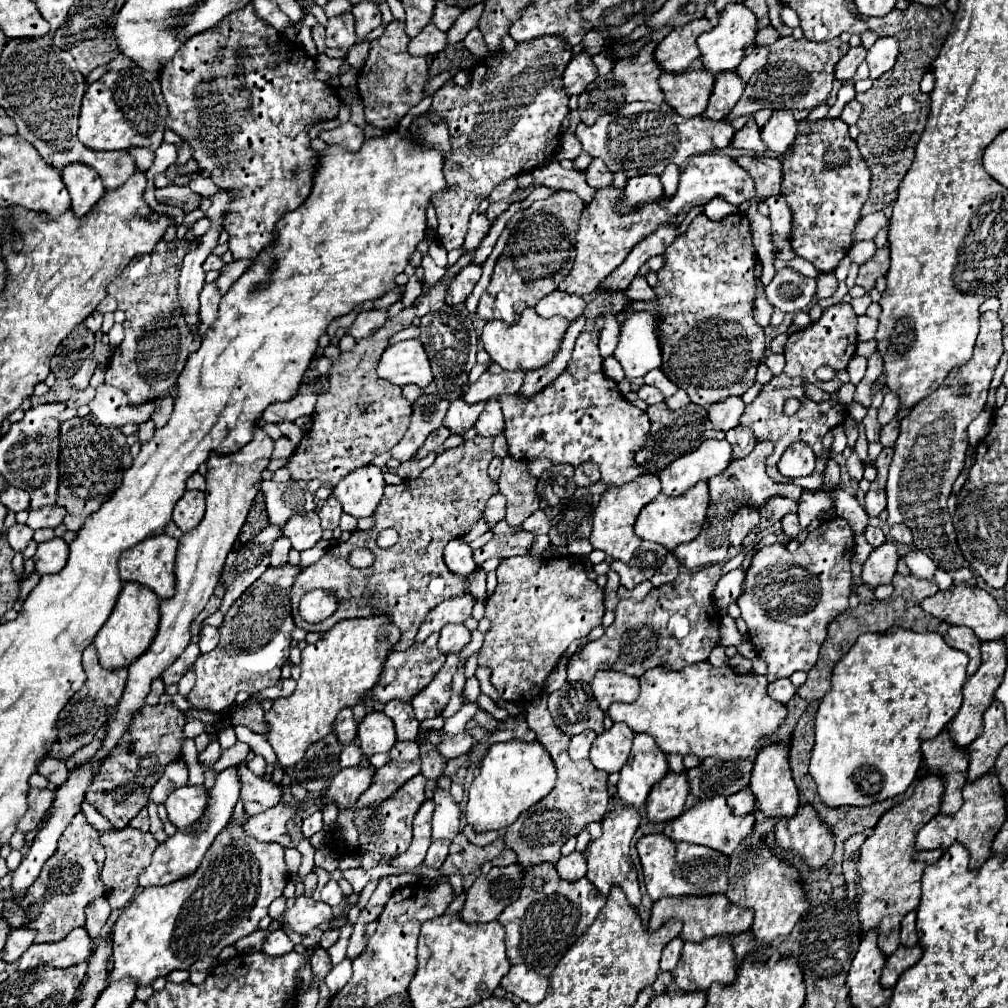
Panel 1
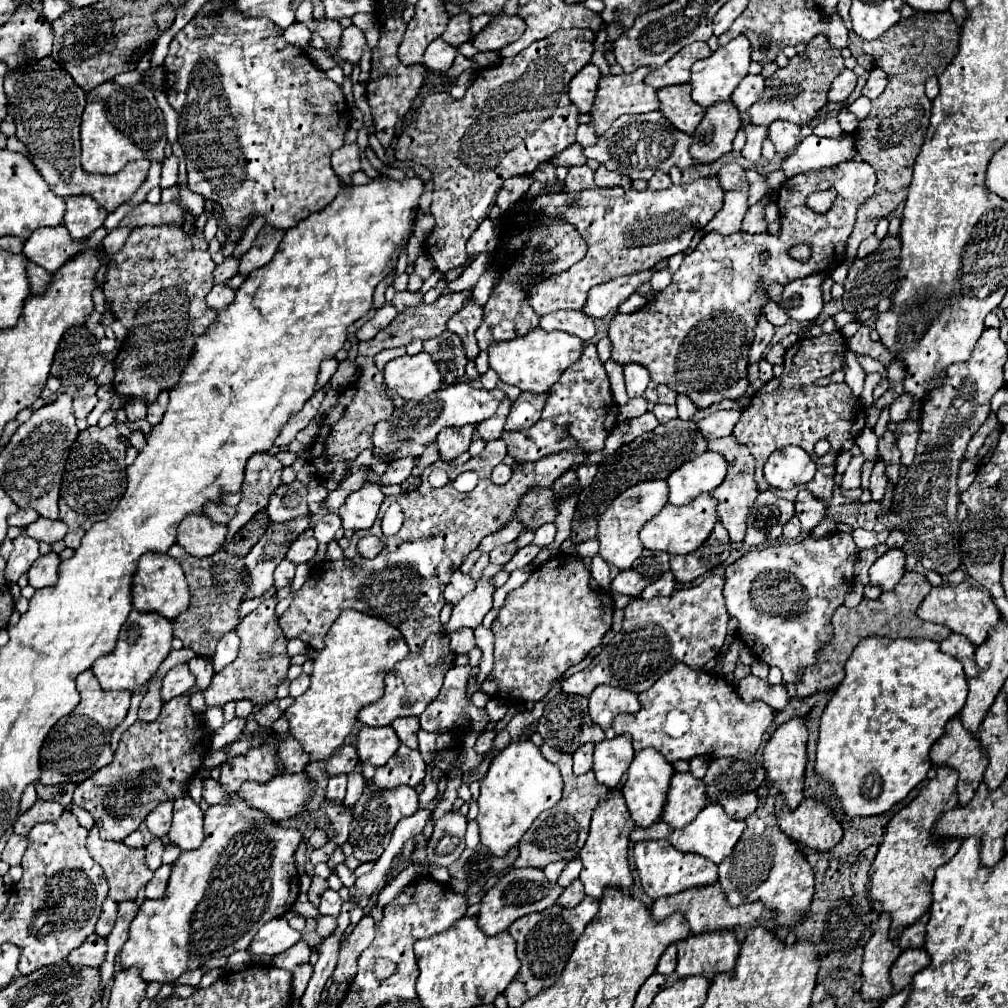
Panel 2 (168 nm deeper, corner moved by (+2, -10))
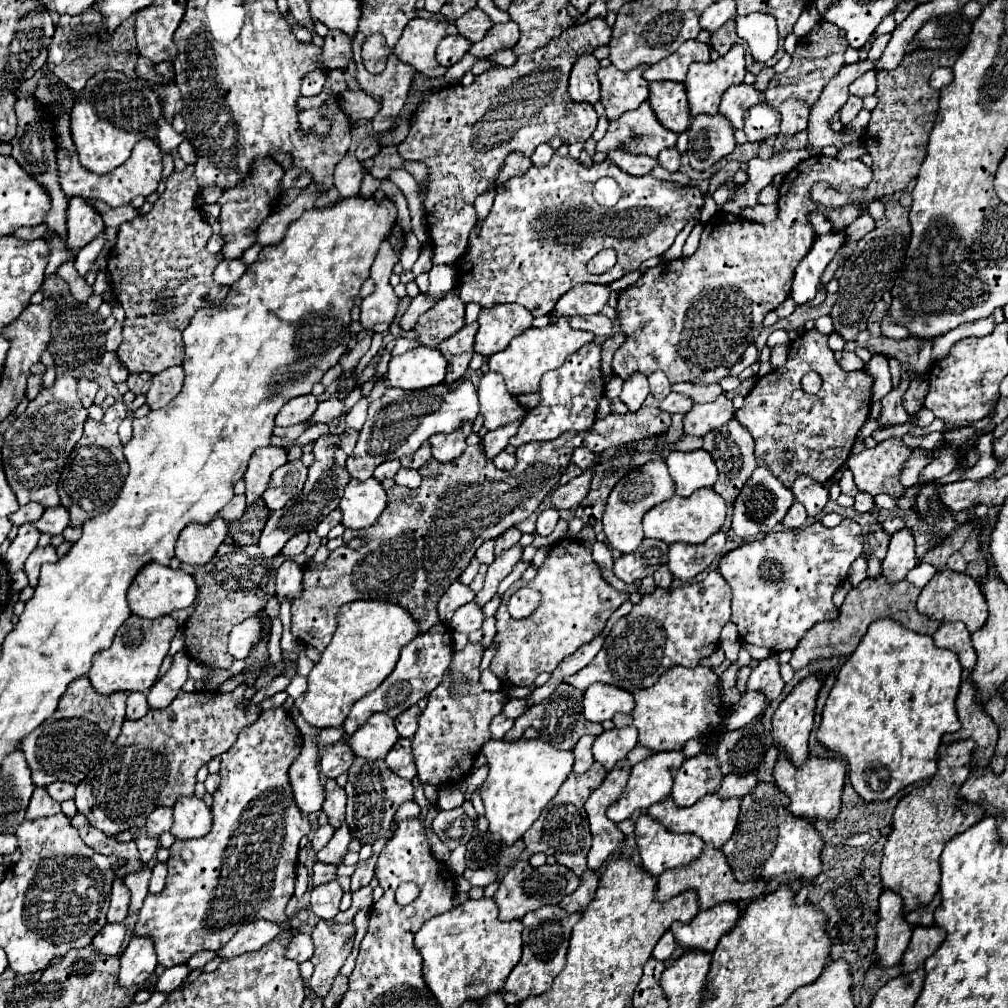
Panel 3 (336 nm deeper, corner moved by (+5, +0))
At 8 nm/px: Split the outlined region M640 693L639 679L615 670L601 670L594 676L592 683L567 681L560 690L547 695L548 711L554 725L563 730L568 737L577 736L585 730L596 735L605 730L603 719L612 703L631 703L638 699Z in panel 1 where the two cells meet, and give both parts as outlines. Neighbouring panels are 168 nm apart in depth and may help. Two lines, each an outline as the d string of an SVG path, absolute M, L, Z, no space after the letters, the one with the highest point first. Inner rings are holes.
M601 670L591 683L592 692L598 707L607 713L612 703L631 703L640 693L639 679L615 670Z
M567 681L560 690L547 695L547 704L554 725L568 737L585 730L599 735L605 730L603 719L606 713L598 707L591 683Z

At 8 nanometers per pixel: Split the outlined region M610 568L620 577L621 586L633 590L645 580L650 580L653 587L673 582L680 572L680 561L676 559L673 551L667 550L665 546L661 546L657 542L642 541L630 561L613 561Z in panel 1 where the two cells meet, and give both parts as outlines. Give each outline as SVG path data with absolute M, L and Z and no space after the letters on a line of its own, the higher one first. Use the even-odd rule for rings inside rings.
M642 541L630 561L613 561L610 568L620 577L621 586L633 590L645 580L650 580L662 568L668 551L657 542Z
M668 551L666 561L662 563L662 568L654 573L654 576L650 578L650 582L652 582L653 587L664 585L665 583L671 583L676 579L679 572L680 561L676 559L673 551Z

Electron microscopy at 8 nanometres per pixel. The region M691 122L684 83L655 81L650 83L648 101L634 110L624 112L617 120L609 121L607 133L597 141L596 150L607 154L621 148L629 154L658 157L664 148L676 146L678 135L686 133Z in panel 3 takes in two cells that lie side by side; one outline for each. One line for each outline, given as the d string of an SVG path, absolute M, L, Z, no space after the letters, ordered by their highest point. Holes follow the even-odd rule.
M671 81L650 83L648 102L657 121L667 130L677 135L688 131L692 119L684 83Z
M645 101L638 108L624 112L617 120L609 121L607 133L601 140L597 141L596 150L607 154L609 151L621 148L622 151L629 152L629 154L658 157L664 148L676 146L677 139L676 133L667 130L657 121L651 105Z

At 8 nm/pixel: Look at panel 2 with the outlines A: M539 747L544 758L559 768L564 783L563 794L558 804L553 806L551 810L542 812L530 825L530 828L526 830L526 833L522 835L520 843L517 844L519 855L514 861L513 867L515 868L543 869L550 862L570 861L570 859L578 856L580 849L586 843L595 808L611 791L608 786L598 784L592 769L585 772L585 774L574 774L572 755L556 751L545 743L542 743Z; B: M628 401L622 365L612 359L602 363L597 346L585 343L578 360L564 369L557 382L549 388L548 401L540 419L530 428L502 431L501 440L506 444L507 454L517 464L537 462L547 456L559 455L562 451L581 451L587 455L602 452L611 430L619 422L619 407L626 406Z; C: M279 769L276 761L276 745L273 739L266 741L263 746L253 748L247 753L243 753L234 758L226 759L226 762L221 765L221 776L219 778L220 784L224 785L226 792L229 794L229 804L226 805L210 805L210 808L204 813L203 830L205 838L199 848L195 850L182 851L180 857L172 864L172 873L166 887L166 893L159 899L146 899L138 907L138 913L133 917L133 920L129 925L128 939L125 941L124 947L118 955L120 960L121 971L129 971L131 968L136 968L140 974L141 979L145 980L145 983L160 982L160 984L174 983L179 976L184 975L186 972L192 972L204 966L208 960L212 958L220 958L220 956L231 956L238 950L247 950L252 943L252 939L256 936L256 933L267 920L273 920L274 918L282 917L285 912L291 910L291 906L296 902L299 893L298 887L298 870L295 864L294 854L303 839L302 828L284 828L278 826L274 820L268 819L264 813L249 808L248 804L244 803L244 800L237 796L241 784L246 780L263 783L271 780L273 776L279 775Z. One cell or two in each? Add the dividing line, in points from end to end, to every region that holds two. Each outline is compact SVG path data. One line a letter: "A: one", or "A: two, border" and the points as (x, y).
A: one
B: two, border (603, 363), (613, 400), (619, 406)
C: one

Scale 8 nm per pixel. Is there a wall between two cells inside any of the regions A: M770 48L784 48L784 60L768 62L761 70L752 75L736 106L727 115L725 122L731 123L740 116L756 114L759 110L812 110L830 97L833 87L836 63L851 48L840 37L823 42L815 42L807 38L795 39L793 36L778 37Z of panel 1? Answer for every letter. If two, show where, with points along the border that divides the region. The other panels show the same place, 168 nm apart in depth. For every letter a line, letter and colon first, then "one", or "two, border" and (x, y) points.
A: one

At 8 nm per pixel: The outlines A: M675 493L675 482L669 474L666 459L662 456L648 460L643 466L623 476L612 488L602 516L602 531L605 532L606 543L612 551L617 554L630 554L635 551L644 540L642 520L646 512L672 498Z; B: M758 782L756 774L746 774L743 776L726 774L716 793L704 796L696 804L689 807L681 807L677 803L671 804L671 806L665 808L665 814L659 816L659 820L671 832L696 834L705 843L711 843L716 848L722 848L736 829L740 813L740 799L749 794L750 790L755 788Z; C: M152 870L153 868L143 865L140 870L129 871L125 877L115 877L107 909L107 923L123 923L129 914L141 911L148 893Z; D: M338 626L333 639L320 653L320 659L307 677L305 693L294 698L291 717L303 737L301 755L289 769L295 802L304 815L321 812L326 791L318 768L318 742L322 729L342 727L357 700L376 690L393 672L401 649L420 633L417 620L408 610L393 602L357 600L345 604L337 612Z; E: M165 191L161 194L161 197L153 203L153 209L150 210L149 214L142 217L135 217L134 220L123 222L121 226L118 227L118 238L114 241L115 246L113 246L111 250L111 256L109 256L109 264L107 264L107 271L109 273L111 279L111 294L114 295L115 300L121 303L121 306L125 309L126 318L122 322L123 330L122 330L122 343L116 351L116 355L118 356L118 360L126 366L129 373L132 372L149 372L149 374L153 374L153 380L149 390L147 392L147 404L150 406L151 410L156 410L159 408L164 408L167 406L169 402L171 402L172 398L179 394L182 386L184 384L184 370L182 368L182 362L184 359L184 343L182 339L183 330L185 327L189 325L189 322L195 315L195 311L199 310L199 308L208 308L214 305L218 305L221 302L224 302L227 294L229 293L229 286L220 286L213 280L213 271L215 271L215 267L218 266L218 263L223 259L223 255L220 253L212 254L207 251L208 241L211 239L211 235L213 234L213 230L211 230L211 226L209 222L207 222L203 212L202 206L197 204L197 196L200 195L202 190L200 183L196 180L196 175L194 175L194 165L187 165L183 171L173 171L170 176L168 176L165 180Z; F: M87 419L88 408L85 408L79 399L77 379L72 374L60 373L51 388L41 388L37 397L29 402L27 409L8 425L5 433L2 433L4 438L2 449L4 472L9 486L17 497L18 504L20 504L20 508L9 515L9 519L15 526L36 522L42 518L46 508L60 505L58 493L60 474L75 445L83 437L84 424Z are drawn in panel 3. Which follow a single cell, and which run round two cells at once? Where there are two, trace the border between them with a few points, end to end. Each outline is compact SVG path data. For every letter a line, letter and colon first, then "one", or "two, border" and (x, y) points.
A: one
B: two, border (715, 793), (723, 798), (740, 798)
C: two, border (124, 877), (123, 883), (129, 890), (128, 911), (130, 913)
D: two, border (295, 706), (307, 721), (321, 729)
E: two, border (181, 365), (172, 365), (154, 375)
F: two, border (20, 506), (24, 503), (35, 501), (45, 509)

